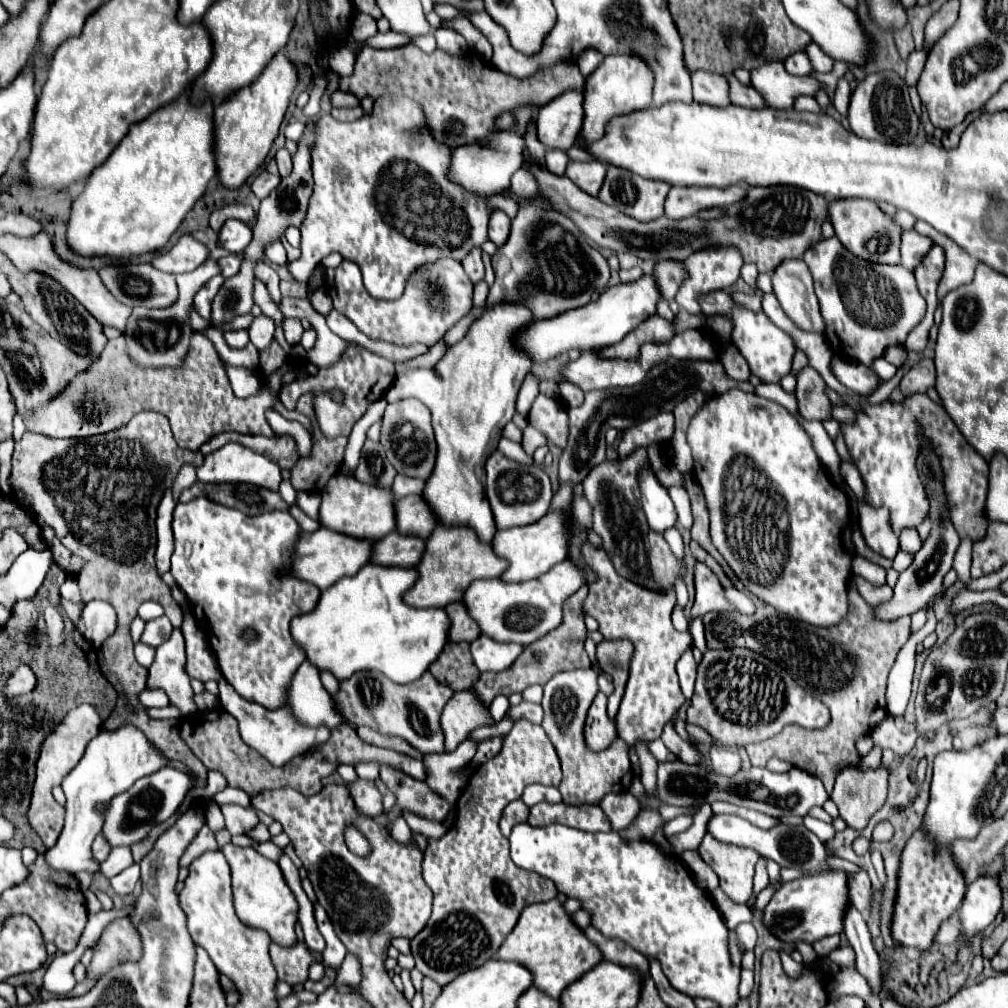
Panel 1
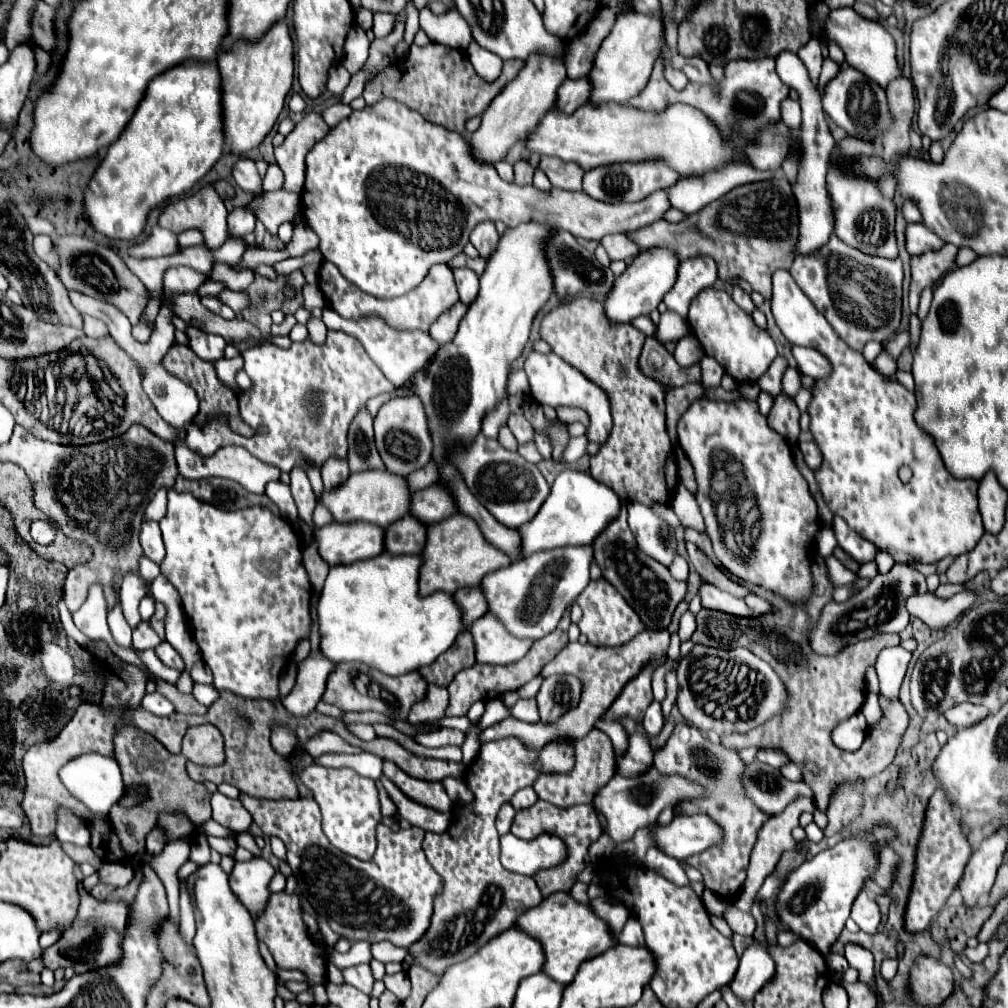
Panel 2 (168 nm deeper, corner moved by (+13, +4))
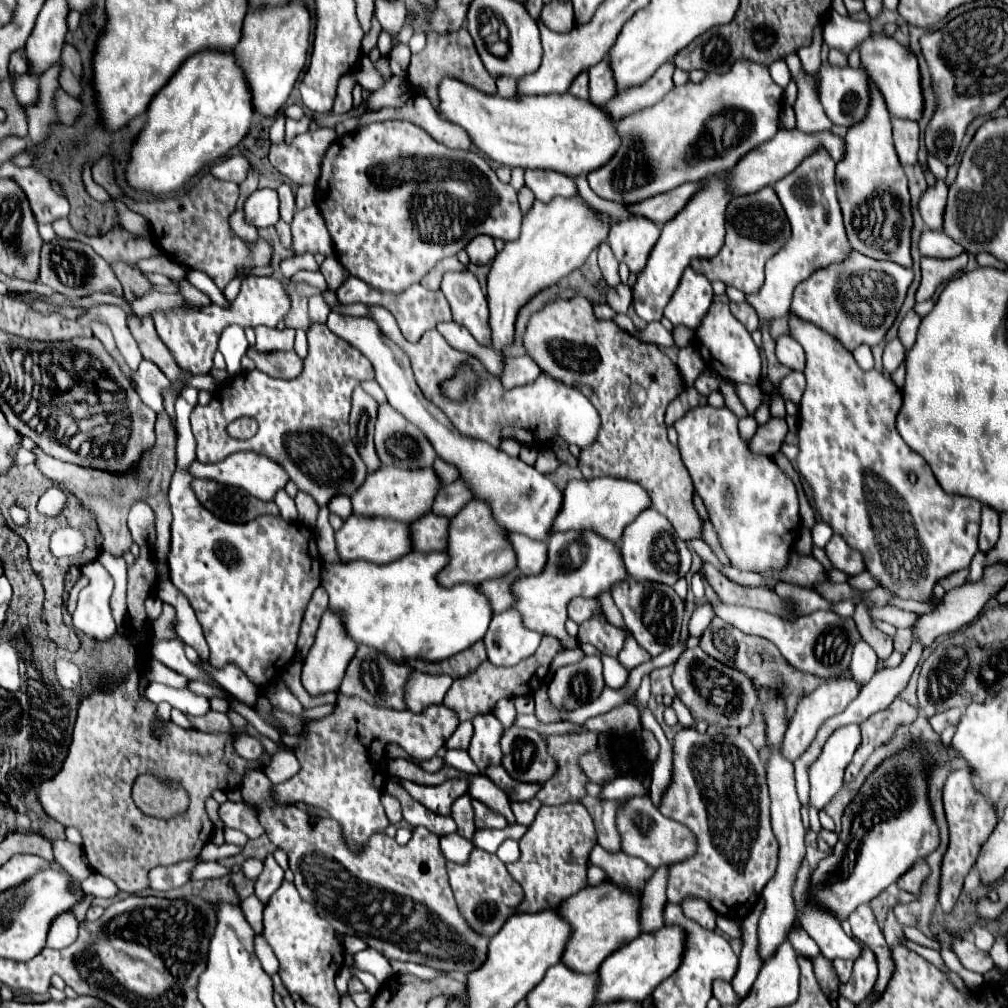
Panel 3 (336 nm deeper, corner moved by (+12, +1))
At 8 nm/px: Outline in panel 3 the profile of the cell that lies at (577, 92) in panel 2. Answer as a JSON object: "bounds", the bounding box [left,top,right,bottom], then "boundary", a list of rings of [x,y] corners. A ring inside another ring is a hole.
{"bounds":[588,59,616,107],"boundary":[[[602,59],[598,65],[588,69],[590,73],[590,83],[588,83],[588,93],[590,93],[590,101],[598,107],[606,105],[614,95],[616,95],[616,87],[614,87],[614,77],[610,75],[610,65],[608,59]]]}

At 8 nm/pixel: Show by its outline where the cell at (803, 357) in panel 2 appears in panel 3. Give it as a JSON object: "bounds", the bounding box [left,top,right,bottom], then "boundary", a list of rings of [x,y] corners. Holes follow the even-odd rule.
{"bounds":[776,335,806,371],"boundary":[[[782,335],[776,339],[776,355],[778,355],[782,365],[786,365],[794,371],[804,371],[804,367],[806,367],[804,349],[790,335]]]}

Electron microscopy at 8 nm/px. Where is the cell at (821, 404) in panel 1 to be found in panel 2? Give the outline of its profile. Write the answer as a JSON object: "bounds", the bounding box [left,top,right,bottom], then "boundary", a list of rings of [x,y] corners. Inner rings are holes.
{"bounds":[767,394,799,444],"boundary":[[[779,394],[773,402],[771,412],[767,414],[769,418],[769,428],[773,428],[777,434],[785,436],[789,444],[793,444],[799,436],[799,410],[793,402],[793,398],[787,398]]]}

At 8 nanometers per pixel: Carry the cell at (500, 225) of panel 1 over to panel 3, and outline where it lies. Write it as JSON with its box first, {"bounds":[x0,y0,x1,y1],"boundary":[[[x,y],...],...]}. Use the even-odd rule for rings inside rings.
{"bounds":[466,235,496,265],"boundary":[[[478,235],[474,237],[468,245],[466,245],[466,253],[470,255],[472,263],[478,265],[486,265],[496,257],[496,247],[494,247],[494,239],[490,235]]]}

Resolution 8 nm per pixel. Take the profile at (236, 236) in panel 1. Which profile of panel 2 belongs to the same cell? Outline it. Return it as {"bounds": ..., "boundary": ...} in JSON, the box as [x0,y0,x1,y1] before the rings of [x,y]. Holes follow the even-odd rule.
{"bounds":[227,206,257,238],"boundary":[[[237,206],[229,214],[227,222],[229,222],[229,232],[235,238],[239,238],[239,236],[245,236],[245,234],[253,232],[255,222],[257,222],[257,214],[253,210],[249,210],[247,206]]]}

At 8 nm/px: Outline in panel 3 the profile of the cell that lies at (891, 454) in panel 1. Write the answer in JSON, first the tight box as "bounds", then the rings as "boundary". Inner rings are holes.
{"bounds":[788,313,982,599],"boundary":[[[794,313],[788,315],[788,325],[790,337],[806,351],[804,375],[808,385],[800,401],[798,469],[814,489],[818,513],[834,529],[834,533],[840,533],[850,547],[864,555],[866,569],[880,581],[882,587],[888,587],[900,599],[928,599],[938,579],[966,569],[978,551],[982,503],[972,497],[950,495],[938,487],[938,481],[924,457],[904,443],[896,431],[896,417],[902,409],[902,391],[892,381],[876,369],[862,371],[852,351],[818,325],[798,319]],[[910,471],[918,477],[916,483],[908,481]]]}

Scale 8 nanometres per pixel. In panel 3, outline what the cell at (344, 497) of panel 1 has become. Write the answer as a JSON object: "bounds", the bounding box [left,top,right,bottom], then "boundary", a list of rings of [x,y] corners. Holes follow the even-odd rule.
{"bounds":[352,467,438,523],"boundary":[[[380,467],[378,471],[370,473],[352,495],[352,513],[412,523],[430,511],[430,503],[434,501],[438,487],[438,477],[430,467],[426,471],[396,471],[396,467]]]}

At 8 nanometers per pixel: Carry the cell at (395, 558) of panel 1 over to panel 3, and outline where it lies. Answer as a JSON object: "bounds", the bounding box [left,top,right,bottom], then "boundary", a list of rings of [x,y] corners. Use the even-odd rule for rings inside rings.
{"bounds":[410,513,448,553],"boundary":[[[426,513],[414,523],[410,523],[410,537],[414,551],[430,553],[430,551],[444,551],[446,549],[446,531],[448,519],[440,515]]]}

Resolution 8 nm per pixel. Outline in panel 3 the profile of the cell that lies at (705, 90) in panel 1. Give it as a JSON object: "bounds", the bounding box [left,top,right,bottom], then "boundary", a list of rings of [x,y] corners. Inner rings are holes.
{"bounds":[606,61,674,121],"boundary":[[[666,61],[644,85],[626,89],[614,99],[610,99],[610,103],[606,103],[606,111],[610,111],[610,115],[614,115],[618,121],[622,115],[630,115],[632,111],[640,111],[642,107],[654,105],[658,99],[662,99],[674,89],[674,69],[674,63]]]}

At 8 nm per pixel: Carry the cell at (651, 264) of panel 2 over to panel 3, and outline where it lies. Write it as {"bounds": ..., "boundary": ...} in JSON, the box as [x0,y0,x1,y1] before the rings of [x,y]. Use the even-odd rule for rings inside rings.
{"bounds":[632,177,732,321],"boundary":[[[718,177],[708,179],[708,183],[696,193],[690,203],[662,227],[662,235],[656,241],[646,267],[638,273],[638,279],[632,287],[632,305],[640,319],[660,321],[666,303],[676,291],[684,269],[690,265],[692,257],[714,257],[724,243],[724,211],[732,195],[724,189]]]}

